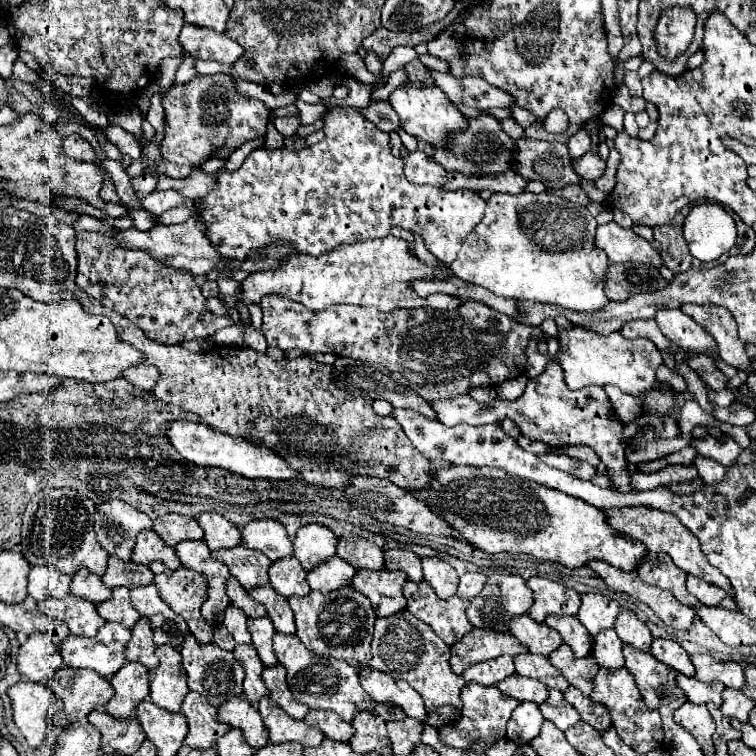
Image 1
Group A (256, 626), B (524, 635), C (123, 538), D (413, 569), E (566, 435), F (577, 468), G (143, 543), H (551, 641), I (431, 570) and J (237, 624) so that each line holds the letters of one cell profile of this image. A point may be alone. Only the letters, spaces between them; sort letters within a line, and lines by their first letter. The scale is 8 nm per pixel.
A
B H
C
D
E
F
G
I
J

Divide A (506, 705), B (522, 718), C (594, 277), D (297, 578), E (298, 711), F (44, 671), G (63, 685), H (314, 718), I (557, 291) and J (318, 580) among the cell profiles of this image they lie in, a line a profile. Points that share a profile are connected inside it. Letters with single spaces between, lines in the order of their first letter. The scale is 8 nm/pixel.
A
B
C I
D
E
F
G
H
J

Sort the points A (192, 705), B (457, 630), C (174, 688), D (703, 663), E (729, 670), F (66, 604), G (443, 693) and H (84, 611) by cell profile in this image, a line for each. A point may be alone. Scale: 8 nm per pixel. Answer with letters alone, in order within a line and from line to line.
A
B
C
D E
F H
G

